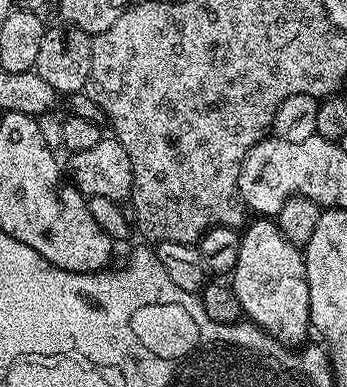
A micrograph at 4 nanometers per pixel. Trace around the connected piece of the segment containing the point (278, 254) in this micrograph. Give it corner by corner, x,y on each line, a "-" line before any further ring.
270,218
251,219
245,225
241,237
240,258
236,258
232,287
245,319
264,329
270,336
275,336
283,345
301,345
301,340
306,336
306,328
311,327
303,253
288,242
284,234
280,234
277,223

